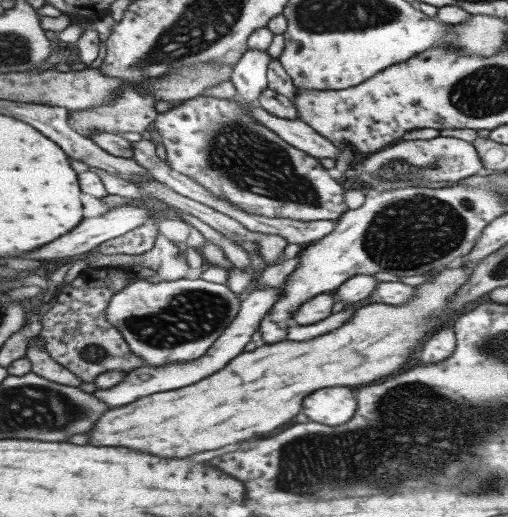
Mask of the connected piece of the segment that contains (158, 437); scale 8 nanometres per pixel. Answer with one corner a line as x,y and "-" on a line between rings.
446,266
432,274
423,284
415,286
411,300
405,304
395,306
366,303
354,311
350,319
346,319
340,327
327,331
324,335
306,341
284,339
280,343
263,344
250,353
242,352
240,355
235,355
226,367
222,367
220,371
212,373
206,379
200,379
194,385
186,385
186,389
172,389
164,393
146,395
130,405
114,407
106,411
96,421
94,429
88,433
90,445
118,445
118,447
130,447
150,455
158,455
158,457
180,459
192,453
220,449
224,445
232,445
236,441
244,441
254,435
270,433
272,429
296,417
300,413
302,397
310,395
316,389
336,387
336,385
342,387
364,385
406,367
410,355
414,353
414,347
418,347
426,337
430,336
431,331
442,328
442,322
448,321
448,317
454,313
454,310
447,310
446,305
451,303
451,297
470,274
471,269
466,266
454,268

